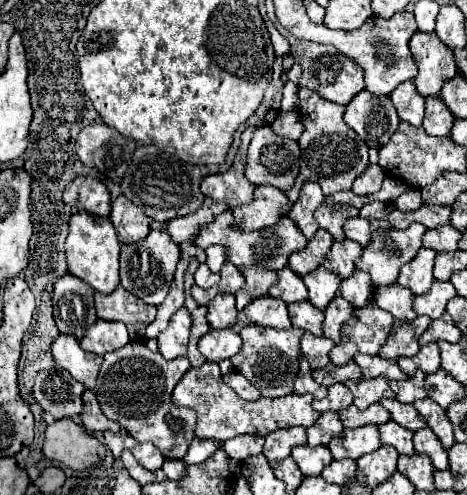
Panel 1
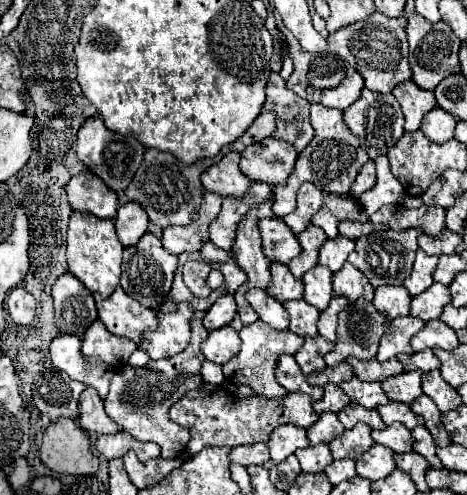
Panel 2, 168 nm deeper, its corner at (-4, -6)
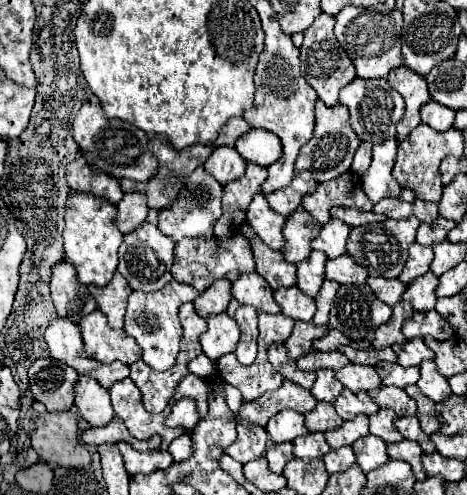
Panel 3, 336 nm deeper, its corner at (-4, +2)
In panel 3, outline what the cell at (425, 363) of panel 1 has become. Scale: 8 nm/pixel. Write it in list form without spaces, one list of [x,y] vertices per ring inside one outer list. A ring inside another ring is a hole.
[[[412,338],[402,346],[392,346],[402,366],[420,366],[422,360],[432,360],[432,350],[426,348],[422,338]]]

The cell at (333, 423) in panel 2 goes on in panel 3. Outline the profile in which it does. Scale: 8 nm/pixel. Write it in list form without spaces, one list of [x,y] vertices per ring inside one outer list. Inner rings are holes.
[[[318,402],[312,412],[304,414],[304,418],[306,418],[306,428],[310,432],[328,432],[334,428],[340,428],[340,424],[344,422],[336,414],[336,410],[330,402]]]

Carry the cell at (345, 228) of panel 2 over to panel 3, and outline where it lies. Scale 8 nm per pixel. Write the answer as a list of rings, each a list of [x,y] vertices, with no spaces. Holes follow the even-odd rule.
[[[332,208],[330,214],[332,214],[332,218],[344,220],[350,228],[362,226],[362,224],[368,224],[368,222],[376,220],[374,212],[364,212],[364,210],[358,210],[358,208]]]

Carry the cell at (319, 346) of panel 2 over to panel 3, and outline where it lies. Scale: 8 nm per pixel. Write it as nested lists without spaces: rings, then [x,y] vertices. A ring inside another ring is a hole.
[[[296,322],[294,330],[290,334],[290,338],[284,342],[286,352],[292,360],[298,360],[300,356],[304,356],[304,352],[308,352],[312,348],[312,340],[324,336],[326,326],[316,326],[312,322]]]

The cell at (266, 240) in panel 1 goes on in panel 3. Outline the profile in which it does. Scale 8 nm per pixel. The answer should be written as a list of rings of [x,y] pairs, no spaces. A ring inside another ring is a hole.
[[[256,194],[246,210],[246,220],[252,226],[252,230],[268,244],[272,250],[282,250],[284,248],[284,238],[282,238],[282,226],[286,218],[282,214],[276,214],[264,200],[264,196]]]

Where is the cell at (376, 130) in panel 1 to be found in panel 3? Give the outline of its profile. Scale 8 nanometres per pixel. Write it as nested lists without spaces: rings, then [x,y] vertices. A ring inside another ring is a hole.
[[[354,78],[340,90],[340,104],[344,104],[350,110],[350,126],[360,136],[360,140],[368,140],[372,144],[378,144],[386,138],[394,138],[396,122],[404,114],[404,98],[384,78]]]

